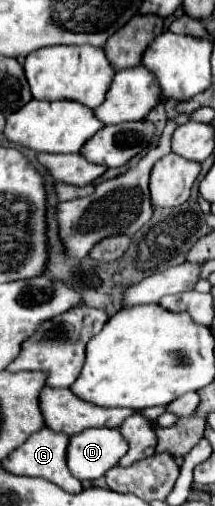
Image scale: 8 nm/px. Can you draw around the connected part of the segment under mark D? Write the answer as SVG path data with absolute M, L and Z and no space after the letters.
M89 428L71 436L67 464L79 480L93 480L117 466L127 450L129 444L117 428Z

